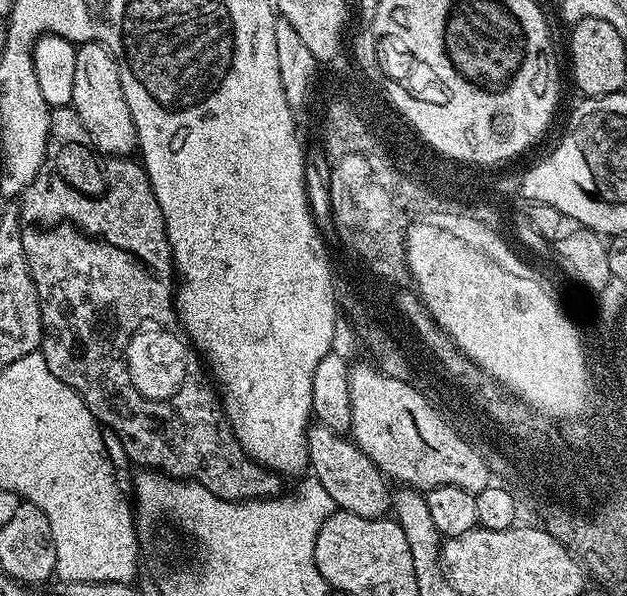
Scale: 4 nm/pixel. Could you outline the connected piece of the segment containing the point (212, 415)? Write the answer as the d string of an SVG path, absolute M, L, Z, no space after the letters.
M54 107L49 110L48 113L48 132L46 134L46 158L44 163L40 167L40 171L36 175L36 179L32 179L32 183L29 187L22 192L20 200L17 202L16 208L18 216L23 224L22 226L22 242L24 243L24 255L26 256L26 262L30 268L30 278L32 283L36 287L36 295L40 299L40 315L42 316L42 343L40 351L44 355L44 363L48 363L48 371L52 371L52 375L56 375L56 379L60 379L64 383L68 383L68 387L72 387L80 395L80 399L84 399L84 403L88 407L88 411L92 411L92 415L100 426L106 426L111 428L112 431L116 431L116 435L123 440L124 450L127 452L127 457L135 466L141 467L146 471L157 471L166 474L168 477L175 479L185 479L188 481L195 481L200 483L204 487L208 487L208 491L212 491L212 495L216 495L220 499L225 501L256 501L260 497L276 497L283 492L282 481L283 478L277 473L273 473L271 469L266 469L260 463L250 460L248 454L240 447L240 443L236 439L236 435L232 431L229 421L226 419L226 411L222 408L221 404L215 403L216 397L210 389L206 386L208 382L208 369L204 364L199 352L193 345L183 340L182 326L178 319L178 311L174 307L174 294L176 292L176 270L174 267L174 256L170 250L170 244L168 243L168 235L166 234L166 224L164 223L164 215L160 211L160 203L156 203L156 195L152 191L150 186L150 180L146 174L146 170L142 168L141 164L134 159L122 159L117 162L118 166L113 169L110 165L98 165L100 160L99 154L96 152L93 145L90 143L90 136L88 131L84 127L84 123L80 123L78 118L78 112L72 107Z

